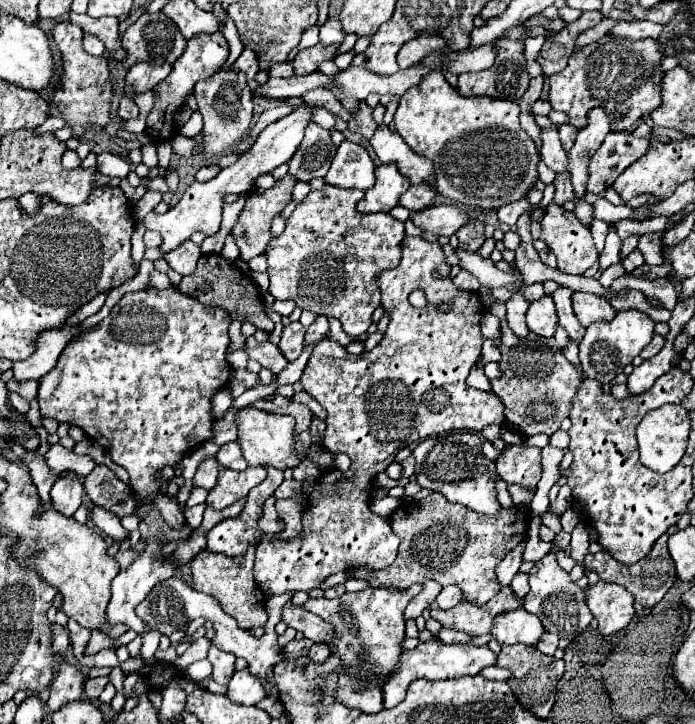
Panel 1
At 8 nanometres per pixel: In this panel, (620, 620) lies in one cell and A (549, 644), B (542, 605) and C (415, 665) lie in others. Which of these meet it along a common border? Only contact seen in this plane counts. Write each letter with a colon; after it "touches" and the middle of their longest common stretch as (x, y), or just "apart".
A: apart
B: touches (586, 604)
C: apart

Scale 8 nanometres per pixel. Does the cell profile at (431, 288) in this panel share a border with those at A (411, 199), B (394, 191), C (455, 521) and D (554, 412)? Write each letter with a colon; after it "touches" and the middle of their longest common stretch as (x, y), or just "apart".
A: apart
B: apart
C: touches (397, 549)
D: touches (502, 403)

